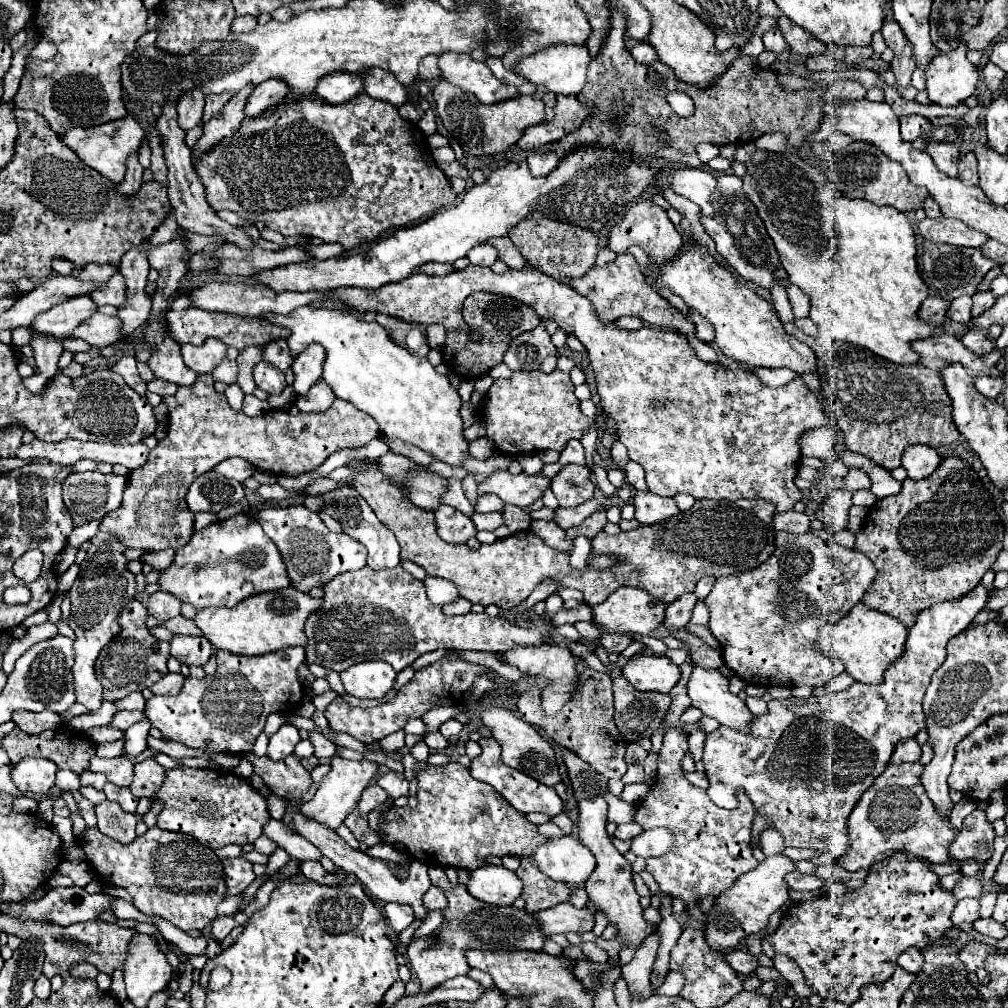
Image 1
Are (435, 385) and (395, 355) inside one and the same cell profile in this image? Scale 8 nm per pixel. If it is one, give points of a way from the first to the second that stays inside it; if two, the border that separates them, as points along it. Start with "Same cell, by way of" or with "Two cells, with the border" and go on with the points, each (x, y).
Same cell, by way of (418, 371)

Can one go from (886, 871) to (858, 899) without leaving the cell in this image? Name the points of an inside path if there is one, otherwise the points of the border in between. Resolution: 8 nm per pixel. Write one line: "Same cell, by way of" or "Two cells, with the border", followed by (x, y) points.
Same cell, by way of (872, 886)

